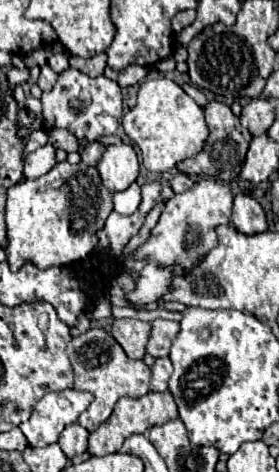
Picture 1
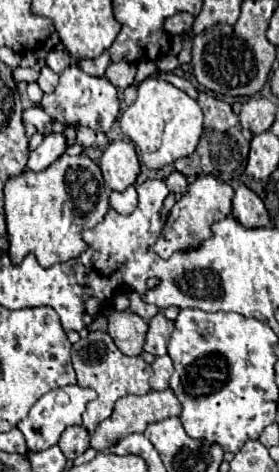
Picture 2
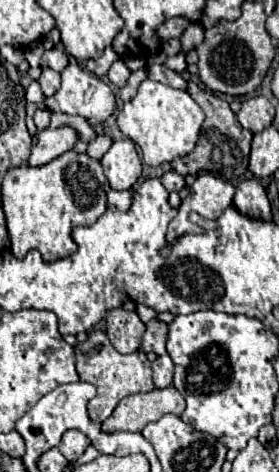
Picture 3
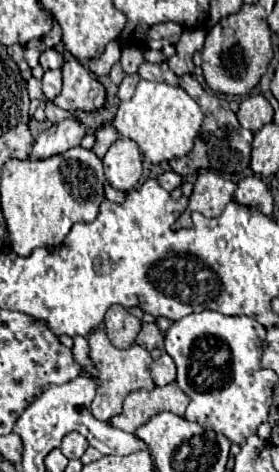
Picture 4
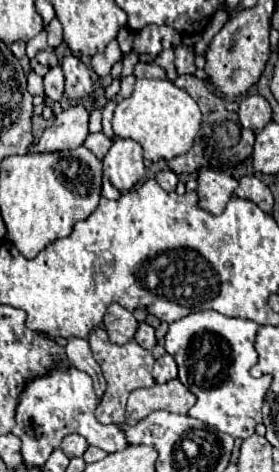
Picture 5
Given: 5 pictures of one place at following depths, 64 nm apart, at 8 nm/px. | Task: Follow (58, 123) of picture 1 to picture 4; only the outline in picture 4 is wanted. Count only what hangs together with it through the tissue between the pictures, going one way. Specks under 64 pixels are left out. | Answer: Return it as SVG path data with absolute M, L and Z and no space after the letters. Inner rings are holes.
M70 58L62 66L64 88L52 102L64 110L98 110L104 100L104 88L94 80L88 68L76 58ZM102 90L102 100L94 100Z

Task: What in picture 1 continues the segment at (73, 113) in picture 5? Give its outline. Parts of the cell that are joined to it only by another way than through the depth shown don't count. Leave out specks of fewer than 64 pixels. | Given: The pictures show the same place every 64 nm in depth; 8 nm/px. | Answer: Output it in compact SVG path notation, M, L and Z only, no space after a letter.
M46 142L42 148L28 154L24 162L24 176L32 180L48 172L56 164L56 152L58 152L58 146L54 142Z

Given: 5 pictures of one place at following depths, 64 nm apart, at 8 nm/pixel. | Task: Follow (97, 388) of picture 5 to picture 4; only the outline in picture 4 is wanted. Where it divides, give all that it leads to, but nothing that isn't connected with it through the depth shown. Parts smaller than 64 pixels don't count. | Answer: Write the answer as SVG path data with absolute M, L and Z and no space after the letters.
M75 336L73 338L74 344L72 347L73 357L79 364L83 373L89 373L92 369L92 362L88 358L89 346L86 338L82 336Z

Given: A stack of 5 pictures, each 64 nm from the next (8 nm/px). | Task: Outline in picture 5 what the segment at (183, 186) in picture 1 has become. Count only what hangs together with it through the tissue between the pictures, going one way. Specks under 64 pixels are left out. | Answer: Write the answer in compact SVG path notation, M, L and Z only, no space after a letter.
M164 170L164 172L160 172L158 176L156 176L156 182L164 188L164 190L174 190L176 188L176 184L178 184L178 176L172 172L172 170Z

